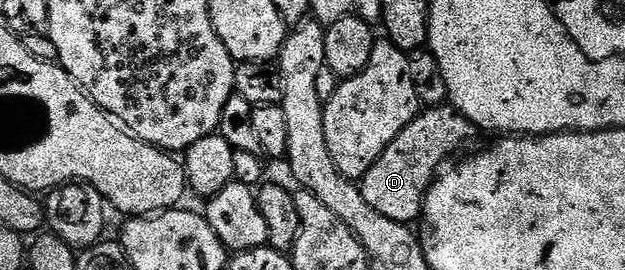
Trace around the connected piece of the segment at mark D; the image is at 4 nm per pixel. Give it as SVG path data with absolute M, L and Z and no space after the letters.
M449 104L434 106L431 110L423 109L360 180L364 200L390 220L407 224L417 221L430 186L443 169L442 161L449 154L461 155L461 150L473 140L474 134L476 127Z

